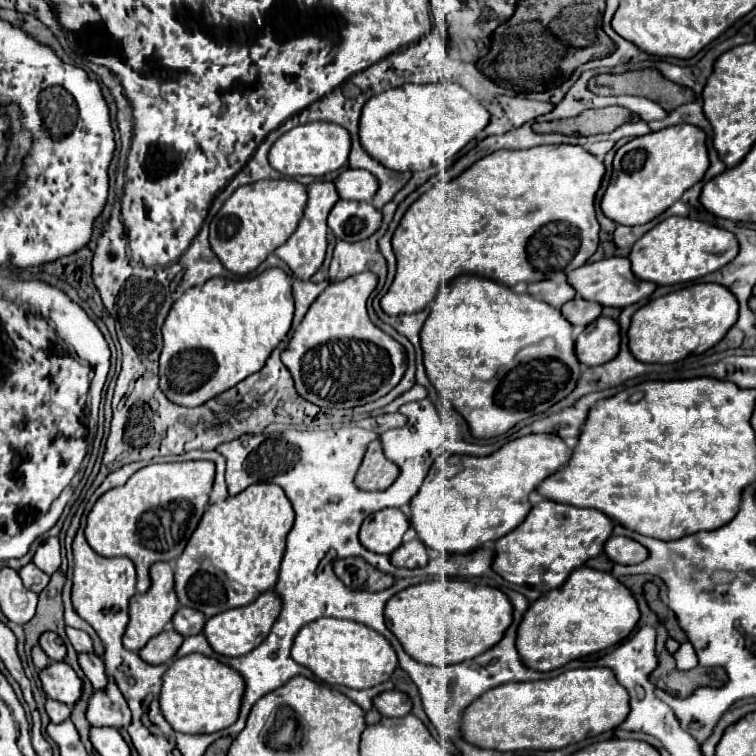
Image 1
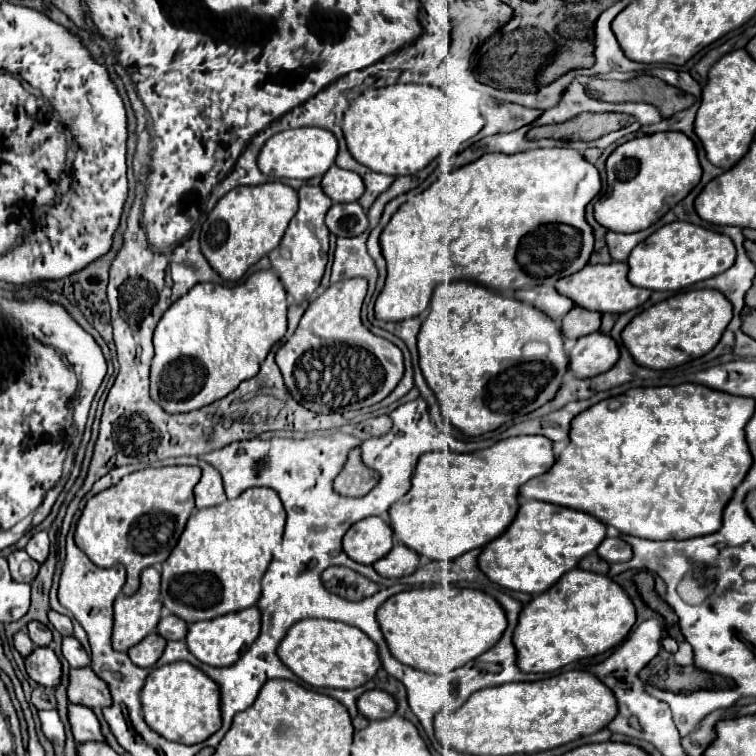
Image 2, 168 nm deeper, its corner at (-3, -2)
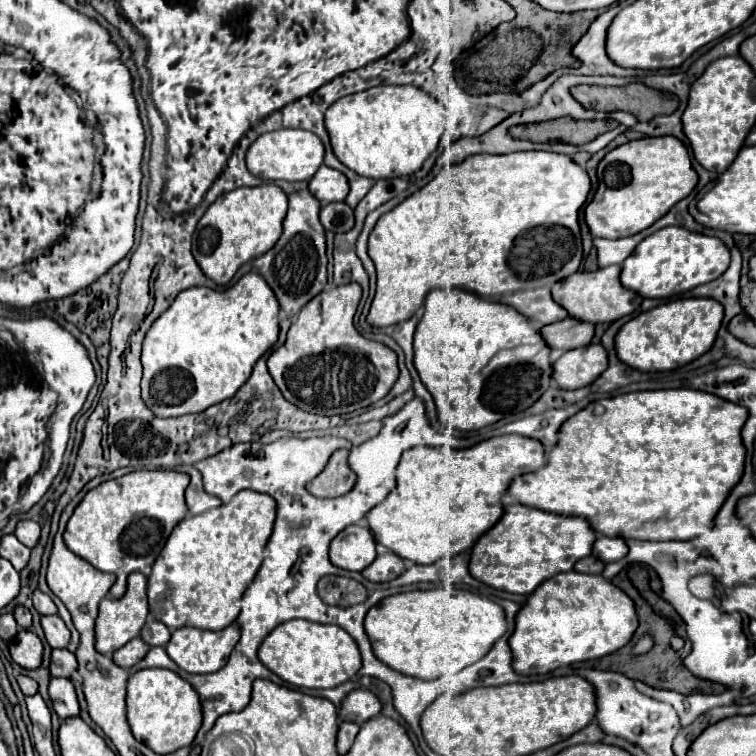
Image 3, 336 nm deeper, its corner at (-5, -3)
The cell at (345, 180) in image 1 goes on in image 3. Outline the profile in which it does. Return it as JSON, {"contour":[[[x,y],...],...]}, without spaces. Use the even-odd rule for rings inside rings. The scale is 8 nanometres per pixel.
{"contour":[[[321,166],[309,180],[309,190],[325,206],[329,202],[345,200],[347,192],[349,192],[349,182],[339,170]]]}

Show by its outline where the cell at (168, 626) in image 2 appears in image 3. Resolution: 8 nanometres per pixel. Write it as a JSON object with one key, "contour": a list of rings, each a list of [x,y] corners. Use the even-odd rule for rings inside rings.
{"contour":[[[147,620],[145,626],[149,628],[149,640],[147,640],[149,646],[165,646],[169,642],[171,632],[159,620]]]}

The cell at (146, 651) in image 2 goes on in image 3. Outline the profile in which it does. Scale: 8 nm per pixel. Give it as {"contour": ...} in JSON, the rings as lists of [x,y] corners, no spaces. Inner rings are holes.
{"contour":[[[133,638],[125,646],[121,646],[117,652],[113,652],[111,660],[119,668],[131,668],[131,666],[135,666],[147,654],[147,650],[149,650],[149,646],[141,644],[141,638]]]}

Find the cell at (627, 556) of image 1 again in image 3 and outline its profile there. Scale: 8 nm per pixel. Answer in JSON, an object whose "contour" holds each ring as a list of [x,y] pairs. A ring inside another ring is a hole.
{"contour":[[[601,536],[595,540],[593,544],[593,556],[597,554],[599,560],[603,560],[605,564],[609,562],[617,562],[621,560],[625,554],[627,554],[627,544],[623,538],[607,538],[607,536]]]}

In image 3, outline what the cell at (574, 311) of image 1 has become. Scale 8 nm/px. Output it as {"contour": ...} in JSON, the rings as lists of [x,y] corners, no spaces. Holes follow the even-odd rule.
{"contour":[[[565,318],[561,322],[543,326],[539,332],[551,350],[573,350],[587,346],[593,338],[595,326],[589,322],[577,322],[575,318]]]}

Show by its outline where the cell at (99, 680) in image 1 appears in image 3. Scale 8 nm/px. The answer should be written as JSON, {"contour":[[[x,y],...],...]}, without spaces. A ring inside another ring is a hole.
{"contour":[[[41,614],[41,628],[43,628],[45,640],[49,642],[51,648],[67,648],[71,634],[69,634],[65,622],[61,620],[61,616],[57,616],[57,614],[43,616]]]}

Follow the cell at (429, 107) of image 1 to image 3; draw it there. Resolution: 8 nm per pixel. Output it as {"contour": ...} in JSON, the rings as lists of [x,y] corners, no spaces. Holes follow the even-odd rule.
{"contour":[[[375,86],[343,96],[325,112],[333,154],[365,178],[399,178],[413,174],[437,150],[445,132],[443,106],[417,86]]]}

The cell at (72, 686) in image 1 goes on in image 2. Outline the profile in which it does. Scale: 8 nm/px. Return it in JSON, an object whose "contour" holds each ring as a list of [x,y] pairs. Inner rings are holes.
{"contour":[[[39,647],[35,649],[27,659],[25,659],[27,675],[49,689],[55,689],[61,683],[61,661],[49,647]]]}

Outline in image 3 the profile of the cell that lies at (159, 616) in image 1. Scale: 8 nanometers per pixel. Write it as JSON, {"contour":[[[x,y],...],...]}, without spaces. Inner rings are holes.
{"contour":[[[133,572],[127,578],[127,592],[121,598],[103,598],[99,604],[99,614],[95,618],[95,648],[97,652],[111,656],[117,648],[125,646],[131,638],[141,632],[143,624],[147,622],[149,606],[147,606],[147,578],[141,572]]]}

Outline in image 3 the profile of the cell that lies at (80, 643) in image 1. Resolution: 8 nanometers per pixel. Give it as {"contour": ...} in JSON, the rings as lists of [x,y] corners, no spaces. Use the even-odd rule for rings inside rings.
{"contour":[[[33,590],[33,606],[41,614],[57,614],[57,608],[55,608],[53,600],[41,590]]]}

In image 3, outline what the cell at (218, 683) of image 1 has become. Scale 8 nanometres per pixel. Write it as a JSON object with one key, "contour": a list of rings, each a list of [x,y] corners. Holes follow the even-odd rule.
{"contour":[[[145,668],[129,676],[125,702],[131,734],[155,754],[171,754],[183,746],[189,746],[201,728],[201,702],[197,700],[197,692],[193,692],[189,682],[171,670]]]}

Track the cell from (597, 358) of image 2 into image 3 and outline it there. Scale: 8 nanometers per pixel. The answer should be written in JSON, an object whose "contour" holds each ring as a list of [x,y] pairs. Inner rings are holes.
{"contour":[[[601,344],[567,350],[553,364],[553,378],[563,390],[577,390],[589,386],[607,368],[607,352]]]}

